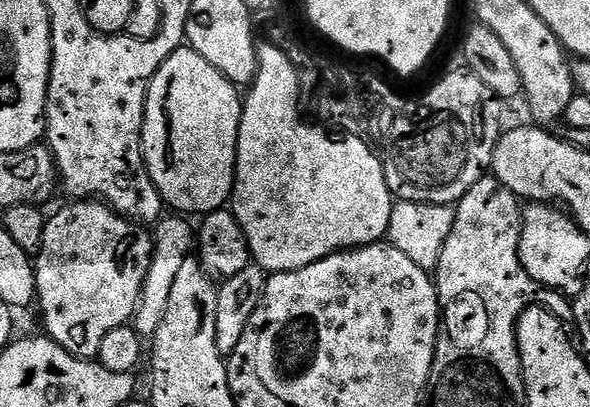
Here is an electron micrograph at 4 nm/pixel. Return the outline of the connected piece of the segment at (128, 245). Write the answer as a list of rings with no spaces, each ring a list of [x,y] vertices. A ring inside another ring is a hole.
[[[73,200],[58,214],[48,215],[41,251],[35,256],[37,272],[36,305],[41,305],[44,333],[55,344],[62,346],[77,358],[96,359],[99,344],[111,328],[130,325],[141,303],[141,293],[147,272],[153,263],[154,235],[144,225],[118,214],[112,206],[100,200]]]

